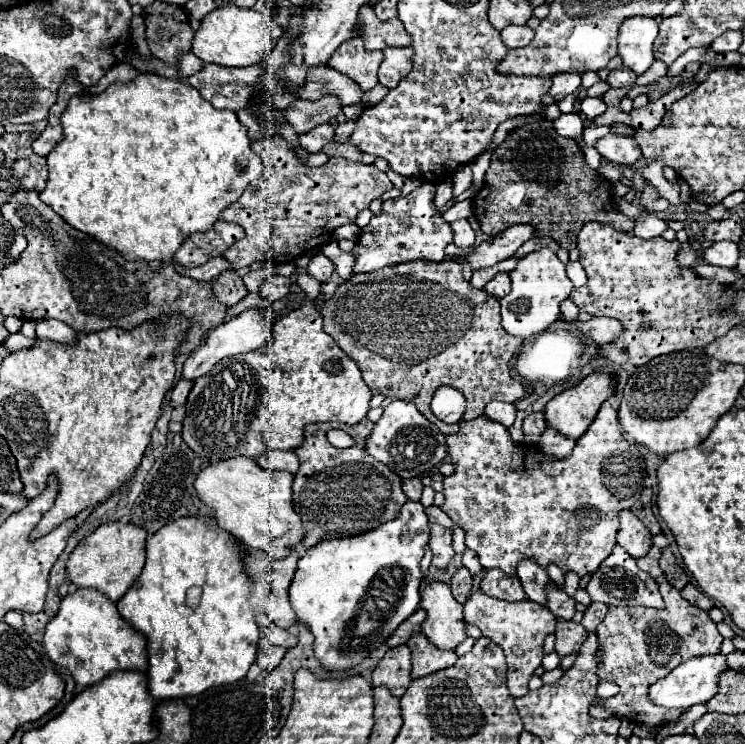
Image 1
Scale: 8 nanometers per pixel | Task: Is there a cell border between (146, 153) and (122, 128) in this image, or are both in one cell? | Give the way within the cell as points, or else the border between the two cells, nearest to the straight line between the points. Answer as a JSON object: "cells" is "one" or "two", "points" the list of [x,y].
{"cells":"one","points":[[136,141]]}

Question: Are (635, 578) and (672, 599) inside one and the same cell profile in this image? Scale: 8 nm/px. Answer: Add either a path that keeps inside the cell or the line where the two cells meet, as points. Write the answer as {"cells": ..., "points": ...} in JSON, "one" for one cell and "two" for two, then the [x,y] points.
{"cells":"two","points":[[609,605],[657,609],[663,607],[664,601],[661,597],[658,583],[654,580],[653,576],[644,572],[637,565],[636,559]]}

